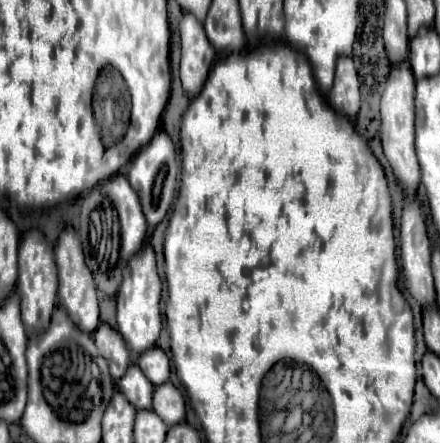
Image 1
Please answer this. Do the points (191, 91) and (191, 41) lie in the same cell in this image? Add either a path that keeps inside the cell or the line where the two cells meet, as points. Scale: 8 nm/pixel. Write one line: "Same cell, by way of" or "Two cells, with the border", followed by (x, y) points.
Same cell, by way of (196, 76), (193, 58)

